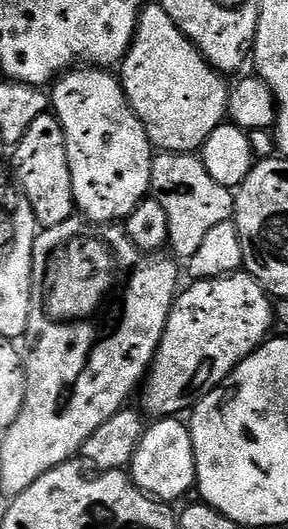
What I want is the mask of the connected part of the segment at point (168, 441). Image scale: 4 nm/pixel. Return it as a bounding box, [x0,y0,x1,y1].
[128,416,196,504]

